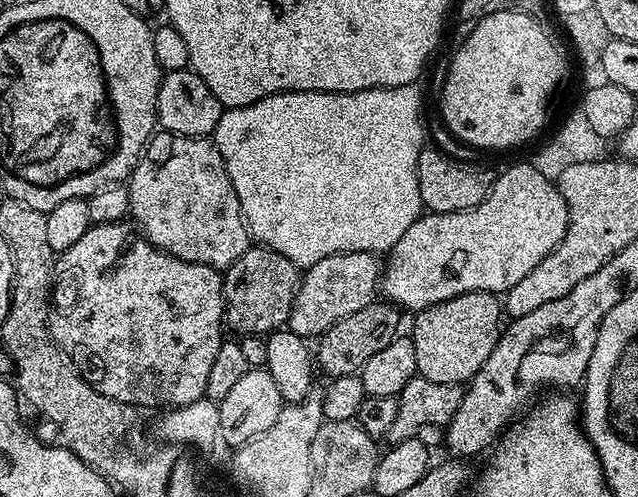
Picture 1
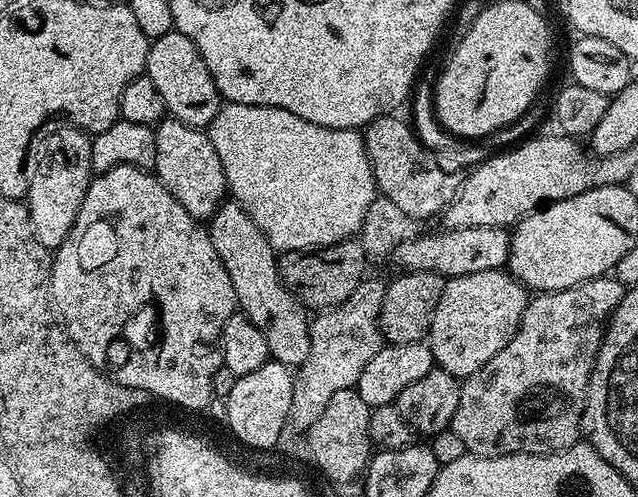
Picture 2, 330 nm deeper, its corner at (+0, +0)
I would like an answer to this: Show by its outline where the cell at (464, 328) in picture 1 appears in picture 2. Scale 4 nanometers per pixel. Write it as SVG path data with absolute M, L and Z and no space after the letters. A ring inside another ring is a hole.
M499 268L478 270L478 274L462 274L445 279L442 299L438 302L438 310L434 310L434 322L430 322L426 337L435 367L446 370L451 376L463 378L486 366L486 362L490 362L490 358L494 358L494 354L498 354L498 350L502 350L502 346L506 346L506 342L510 342L510 338L518 330L529 299L529 289L515 280L511 272Z

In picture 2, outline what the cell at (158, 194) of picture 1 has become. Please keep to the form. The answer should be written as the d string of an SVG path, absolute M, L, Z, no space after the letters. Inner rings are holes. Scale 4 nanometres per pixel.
M168 118L155 125L156 133L156 167L154 175L160 179L162 186L186 206L188 213L195 220L207 222L212 219L221 204L229 195L228 179L222 170L222 162L210 142L207 131L191 128L182 122Z

